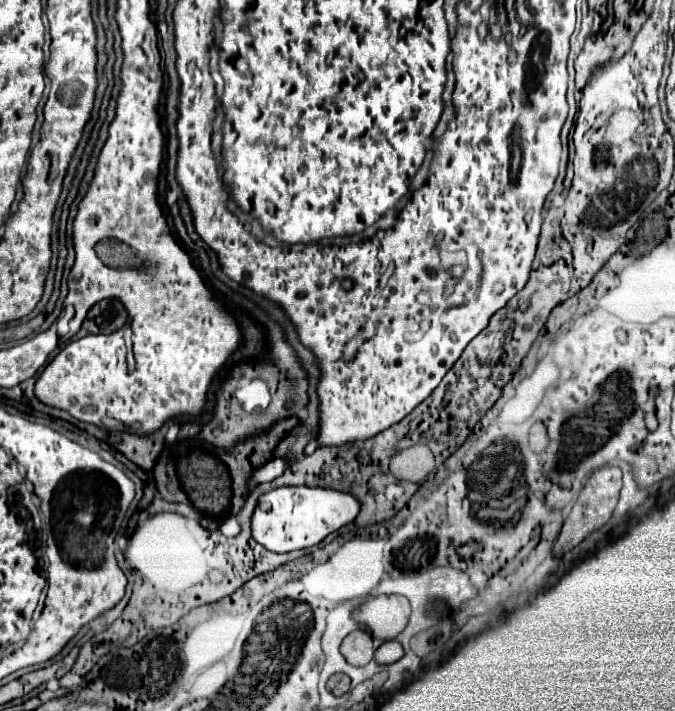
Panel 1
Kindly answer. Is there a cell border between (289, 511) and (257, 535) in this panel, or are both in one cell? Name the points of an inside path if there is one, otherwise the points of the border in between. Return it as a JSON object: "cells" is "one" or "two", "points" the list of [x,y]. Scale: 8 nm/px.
{"cells":"one","points":[[259,533]]}

